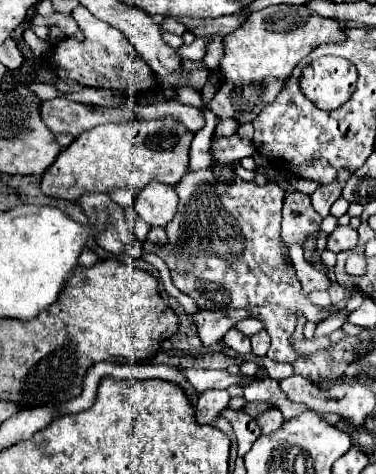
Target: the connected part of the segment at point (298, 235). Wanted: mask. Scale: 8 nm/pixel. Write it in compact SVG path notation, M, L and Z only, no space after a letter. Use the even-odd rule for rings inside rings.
M286 191L282 207L282 243L288 249L292 243L304 245L308 237L320 231L322 217L314 211L310 197L298 191Z

